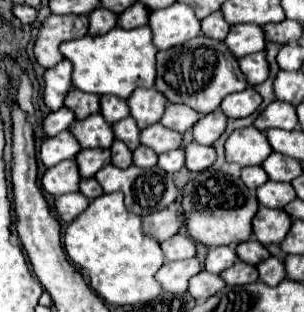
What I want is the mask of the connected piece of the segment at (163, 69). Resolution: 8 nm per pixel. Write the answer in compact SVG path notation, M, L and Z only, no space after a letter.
M201 34L195 40L189 40L187 44L179 46L179 48L173 48L167 52L157 52L155 90L159 90L169 102L187 104L201 116L217 110L221 100L227 94L241 92L245 88L247 88L245 76L239 70L237 60L227 50L225 42L213 40L213 38L207 38Z

